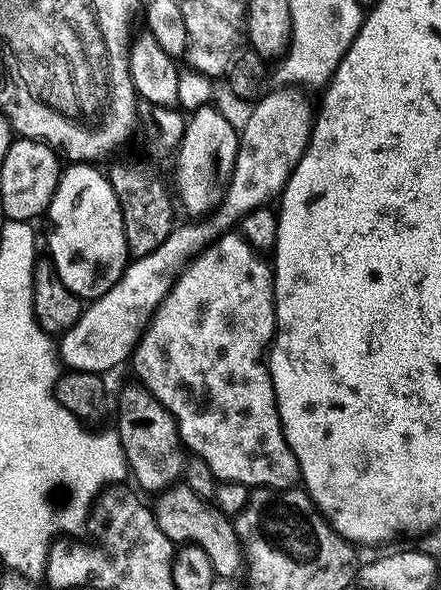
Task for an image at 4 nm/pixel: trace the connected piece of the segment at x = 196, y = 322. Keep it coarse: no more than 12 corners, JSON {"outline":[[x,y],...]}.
{"outline":[[238,232],[183,267],[135,379],[219,483],[292,490],[264,361],[274,271]]}

